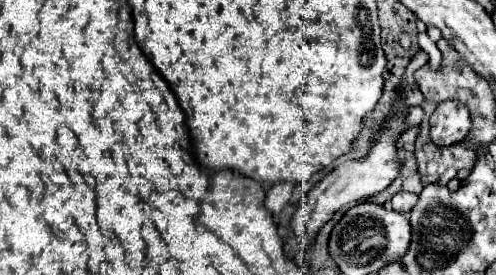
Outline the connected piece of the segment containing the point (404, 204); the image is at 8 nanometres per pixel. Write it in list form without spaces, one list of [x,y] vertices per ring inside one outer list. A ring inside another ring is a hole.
[[[399,191],[391,197],[391,207],[393,207],[393,211],[399,211],[399,213],[409,213],[415,203],[417,203],[417,195],[413,195],[413,193]]]

